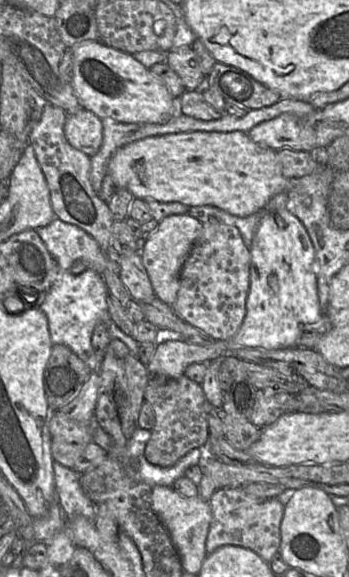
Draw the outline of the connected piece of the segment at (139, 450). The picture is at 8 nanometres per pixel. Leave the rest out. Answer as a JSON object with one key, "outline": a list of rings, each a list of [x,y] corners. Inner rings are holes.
{"outline":[[[137,427],[122,450],[121,461],[128,475],[137,482],[154,486],[172,487],[185,471],[198,465],[202,451],[195,448],[182,457],[175,465],[160,467],[150,463],[145,456],[145,447],[151,437],[151,431]]]}

